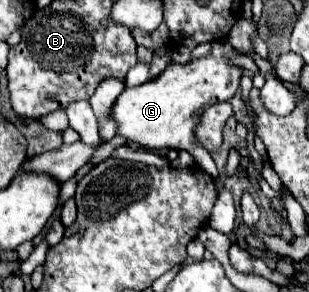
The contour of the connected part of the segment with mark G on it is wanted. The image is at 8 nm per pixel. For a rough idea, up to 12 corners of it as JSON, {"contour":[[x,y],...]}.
{"contour":[[229,41],[127,87],[111,109],[117,135],[147,151],[185,149],[217,179],[193,129],[229,101],[241,69]]}

